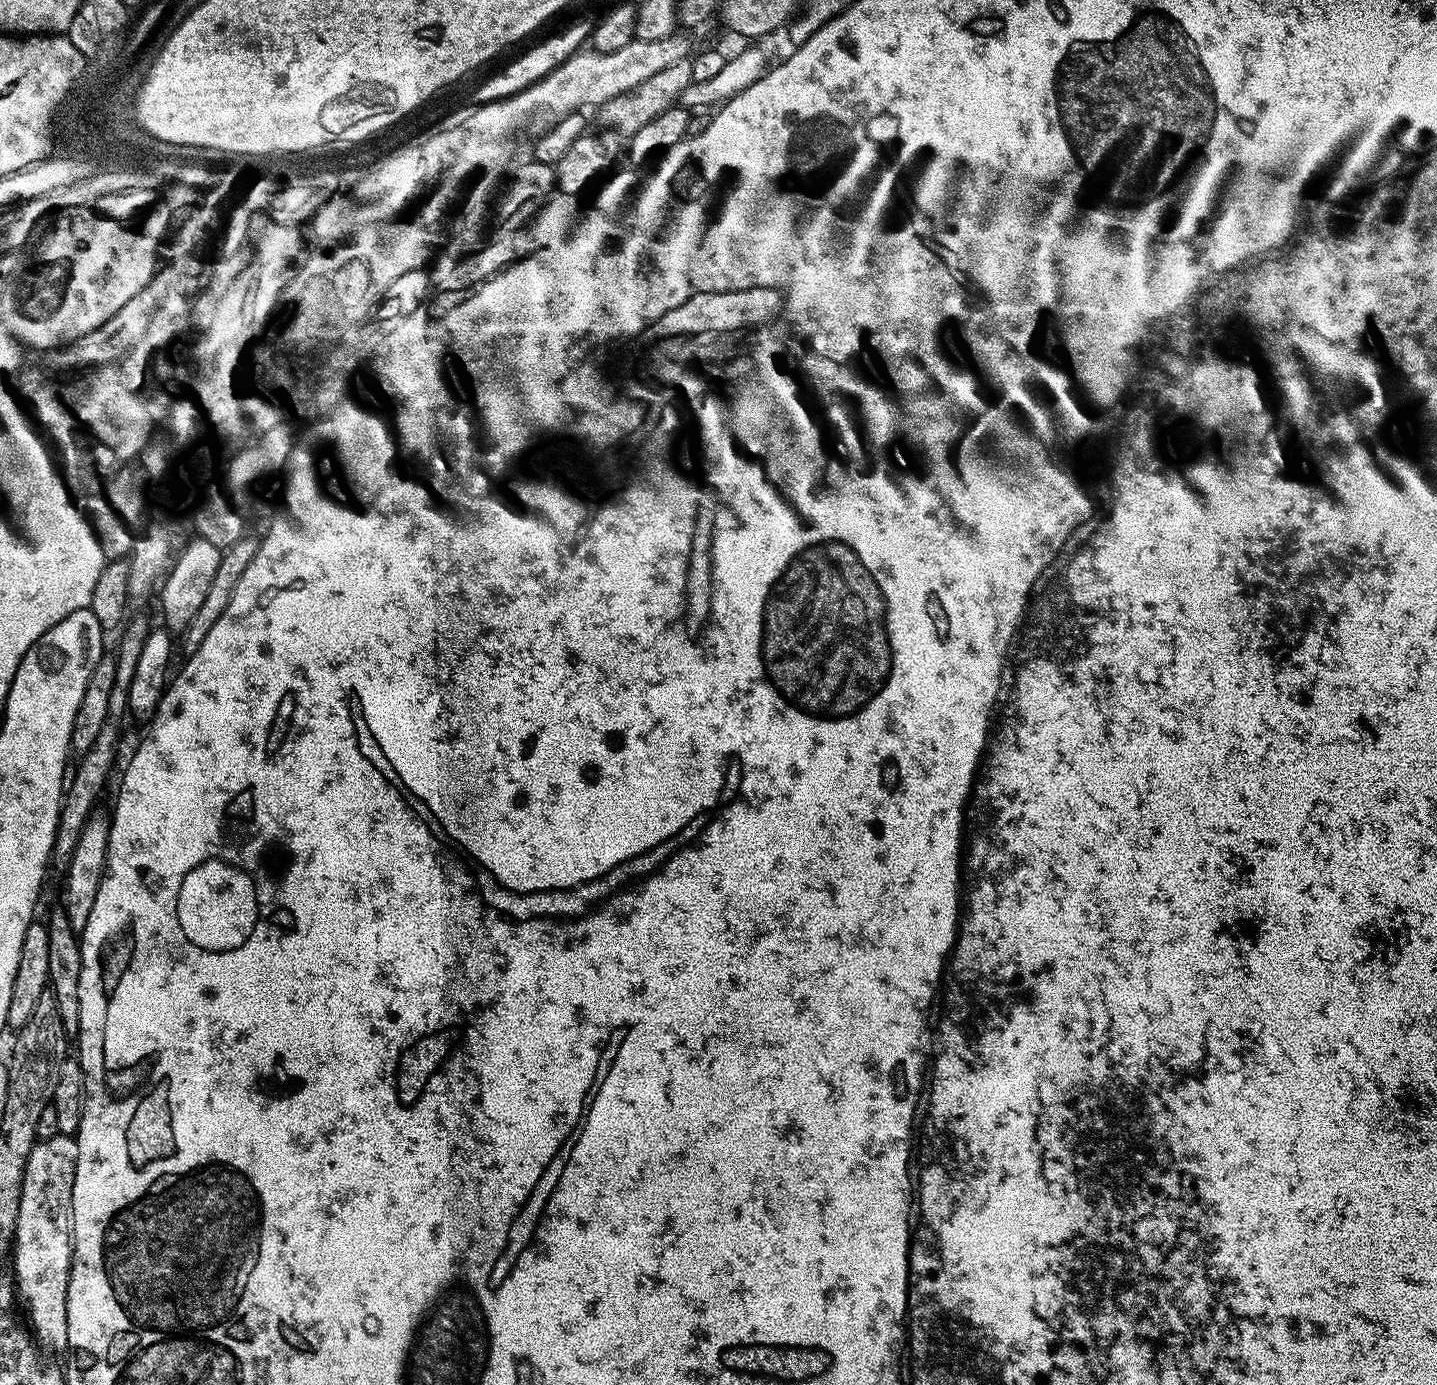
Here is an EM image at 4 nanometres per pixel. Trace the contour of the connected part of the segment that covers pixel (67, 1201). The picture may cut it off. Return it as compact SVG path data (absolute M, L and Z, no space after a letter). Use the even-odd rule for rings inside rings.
M75 1136L37 1140L26 1162L14 1245L14 1283L19 1303L28 1311L31 1335L41 1349L53 1348L61 1353L68 1347L66 1298L72 1273L72 1191L77 1162Z

